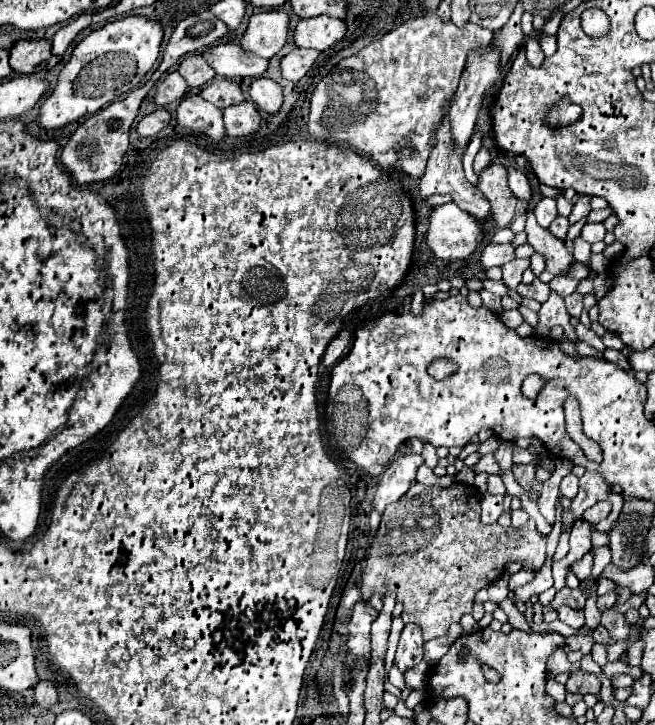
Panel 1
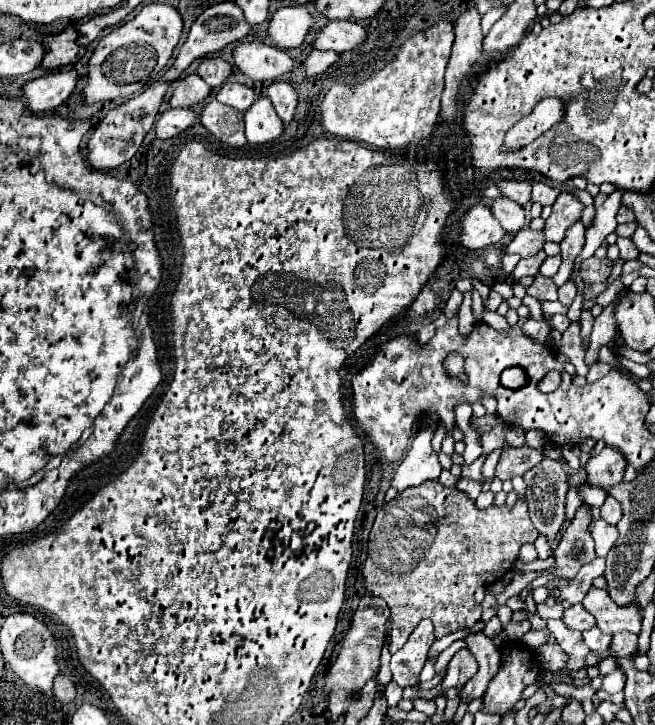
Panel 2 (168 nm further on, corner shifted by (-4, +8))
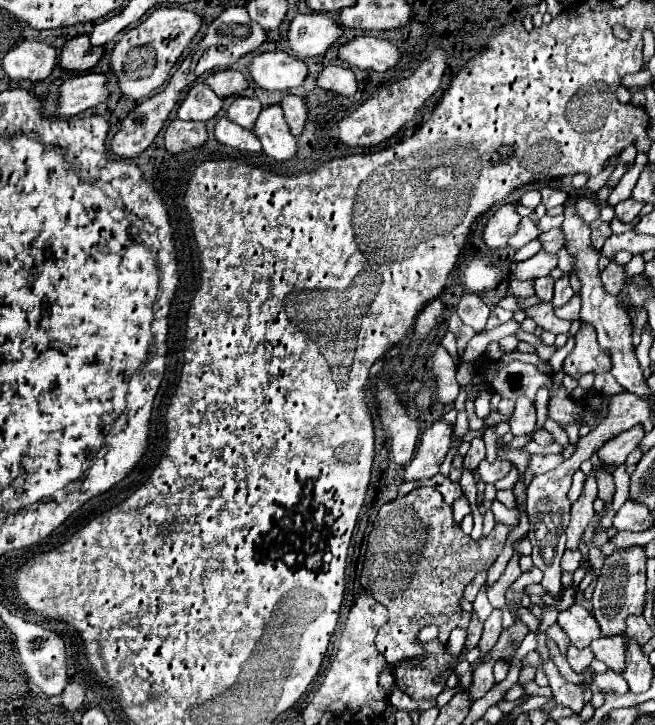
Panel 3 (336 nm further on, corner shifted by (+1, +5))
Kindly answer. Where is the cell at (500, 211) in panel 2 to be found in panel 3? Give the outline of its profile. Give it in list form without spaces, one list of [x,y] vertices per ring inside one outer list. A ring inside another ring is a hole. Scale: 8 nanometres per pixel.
[[[521,218],[517,232],[509,238],[507,244],[509,244],[511,248],[521,248],[521,246],[525,246],[527,242],[535,240],[539,234],[541,234],[541,232],[539,232],[539,228],[535,226],[533,220],[529,220],[529,218]]]

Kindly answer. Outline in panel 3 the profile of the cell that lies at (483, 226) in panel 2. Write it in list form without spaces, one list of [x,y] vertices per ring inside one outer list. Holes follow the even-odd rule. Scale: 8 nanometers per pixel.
[[[501,204],[495,214],[487,218],[487,224],[483,226],[483,242],[487,248],[503,248],[509,240],[509,236],[517,230],[519,216],[515,214],[513,204]]]

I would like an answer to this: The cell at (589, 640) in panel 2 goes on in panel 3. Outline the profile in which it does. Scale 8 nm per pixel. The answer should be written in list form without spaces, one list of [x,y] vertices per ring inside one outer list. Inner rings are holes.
[[[601,636],[593,640],[591,650],[597,660],[607,664],[607,668],[615,672],[625,668],[625,636]]]

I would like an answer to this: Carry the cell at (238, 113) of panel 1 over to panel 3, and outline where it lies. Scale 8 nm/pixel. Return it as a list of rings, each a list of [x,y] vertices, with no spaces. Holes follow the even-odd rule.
[[[273,104],[261,110],[253,132],[261,142],[263,154],[267,154],[269,158],[275,158],[275,160],[293,158],[295,136],[291,136],[279,104]]]

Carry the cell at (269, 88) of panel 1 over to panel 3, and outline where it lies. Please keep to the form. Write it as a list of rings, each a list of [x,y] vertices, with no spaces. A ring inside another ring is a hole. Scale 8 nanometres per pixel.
[[[285,96],[279,106],[283,108],[283,114],[285,114],[285,122],[289,124],[289,130],[293,136],[297,136],[301,130],[303,130],[303,124],[307,120],[307,106],[303,102],[301,96]]]

